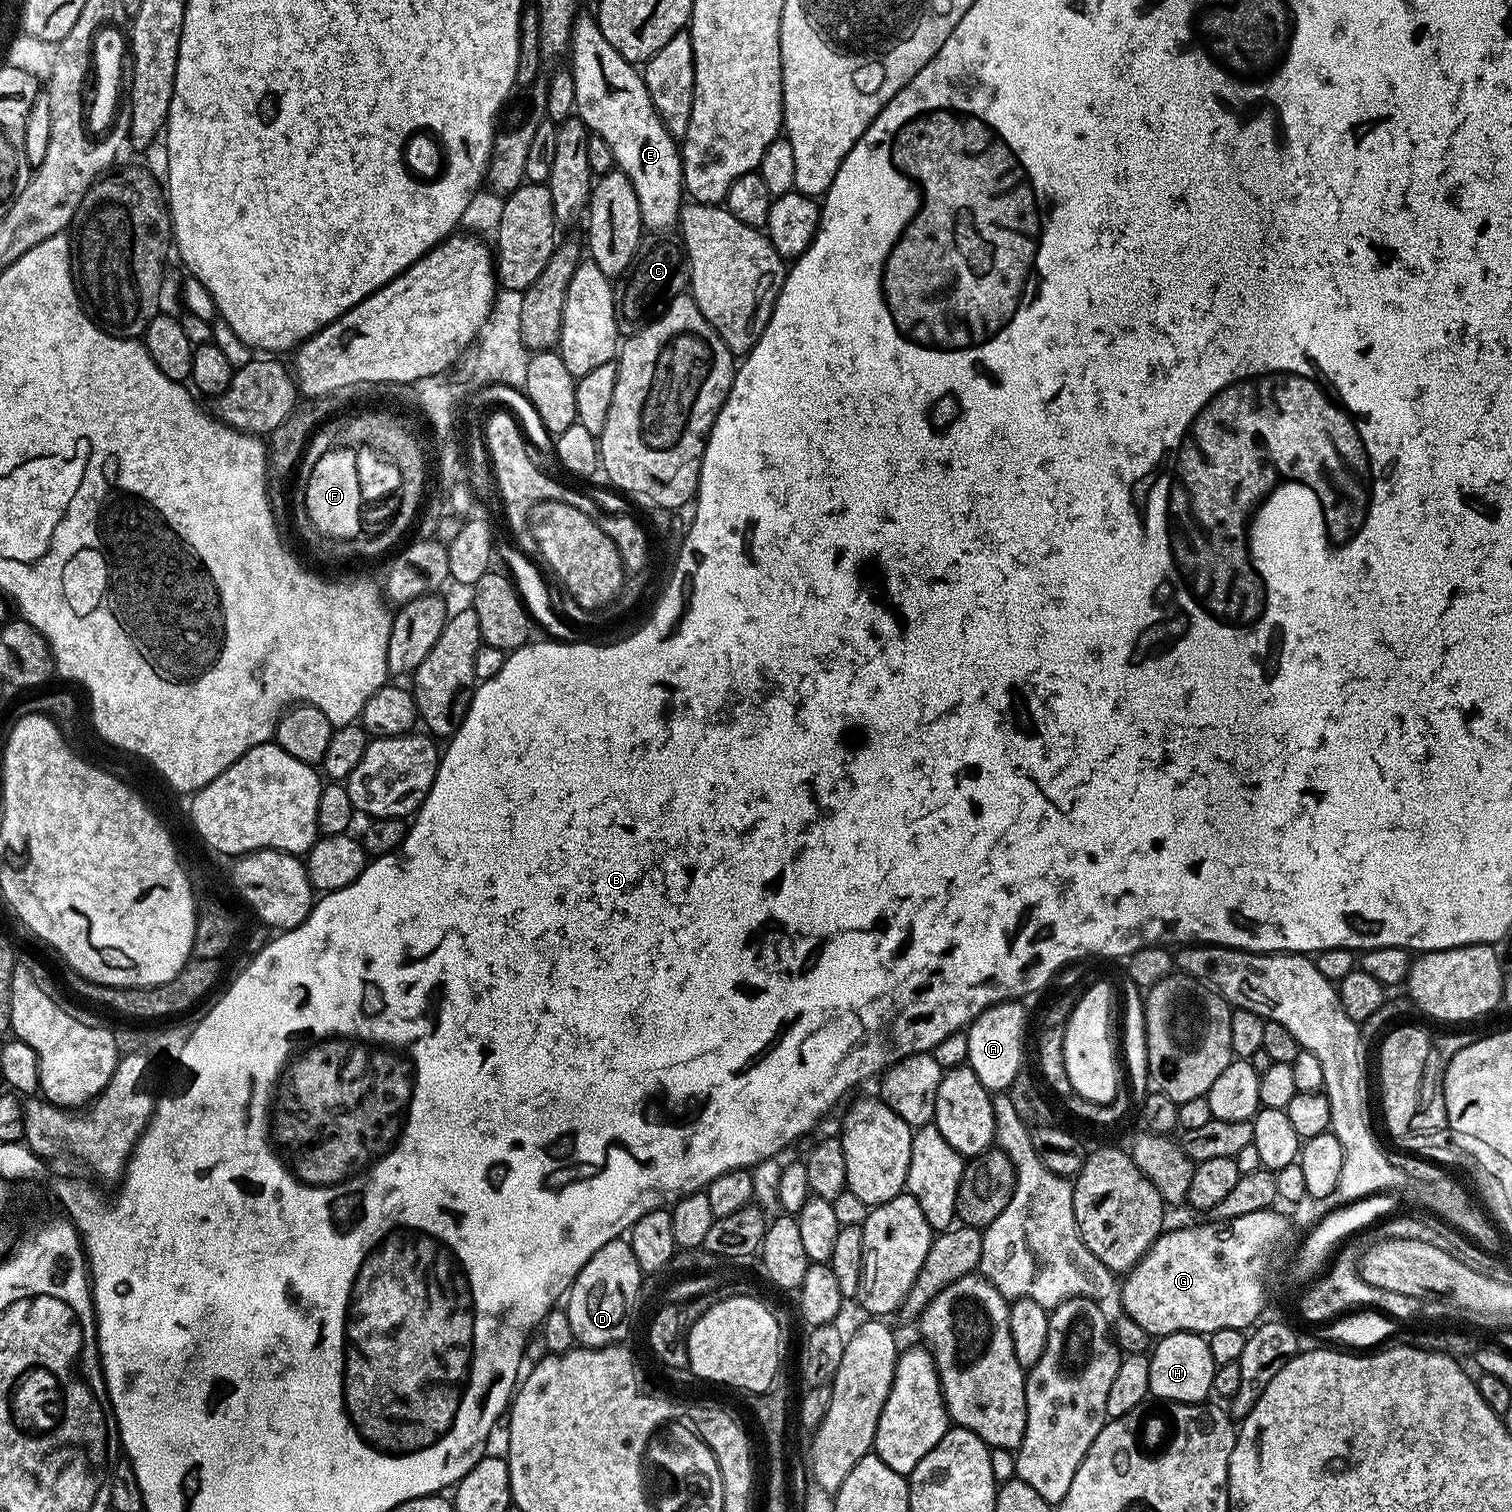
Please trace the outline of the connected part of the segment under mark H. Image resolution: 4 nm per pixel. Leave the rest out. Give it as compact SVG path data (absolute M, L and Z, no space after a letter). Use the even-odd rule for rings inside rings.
M1175 1332L1155 1341L1148 1361L1150 1366L1149 1393L1153 1397L1177 1404L1199 1404L1209 1399L1213 1391L1217 1364L1210 1358L1207 1339L1198 1332Z

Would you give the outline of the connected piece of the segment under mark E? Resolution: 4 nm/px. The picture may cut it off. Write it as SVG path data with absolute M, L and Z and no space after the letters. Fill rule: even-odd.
M592 14L577 15L572 27L571 60L570 71L576 99L575 115L585 124L591 135L602 138L602 142L610 146L615 167L630 178L634 194L638 194L638 206L645 229L671 229L679 221L682 201L686 196L684 162L680 158L678 141L668 133L666 126L662 126L662 118L658 118L658 110L654 110L654 102L650 102L650 90L646 90L641 69L632 61L622 58L622 54L618 54L618 50L614 50L614 46L606 42L602 30L596 24L596 17Z

